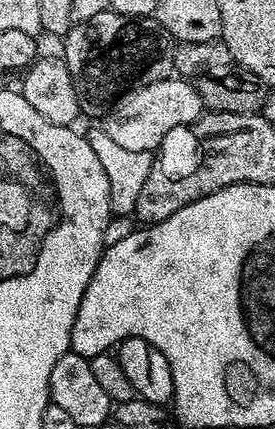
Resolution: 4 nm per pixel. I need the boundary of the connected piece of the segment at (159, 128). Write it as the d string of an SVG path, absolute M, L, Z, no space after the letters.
M182 76L162 78L153 84L138 86L132 90L120 93L115 107L107 114L107 119L101 122L101 129L121 144L121 148L129 148L129 152L158 151L161 140L165 140L165 132L182 126L195 126L198 118L205 114L201 96L195 91L194 85Z

